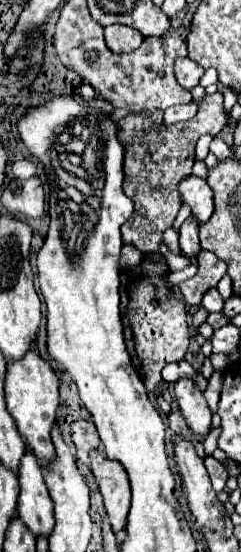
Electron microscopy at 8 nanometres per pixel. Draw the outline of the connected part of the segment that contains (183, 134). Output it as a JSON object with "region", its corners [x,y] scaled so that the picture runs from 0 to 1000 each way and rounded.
{"region":[[[921,167],[855,170],[846,181],[830,181],[822,207],[780,221],[739,225],[680,225],[680,203],[631,203],[631,210],[556,210],[531,207],[506,214],[498,225],[498,257],[523,268],[515,283],[515,348],[539,355],[564,370],[556,391],[506,409],[506,431],[515,438],[556,442],[598,460],[614,457],[672,457],[697,467],[697,478],[714,489],[755,489],[788,475],[780,467],[722,464],[672,438],[680,417],[714,413],[722,395],[755,373],[747,351],[739,351],[739,330],[772,319],[788,319],[797,301],[813,293],[805,268],[838,243],[896,246],[929,225],[929,192],[921,192]]]}

